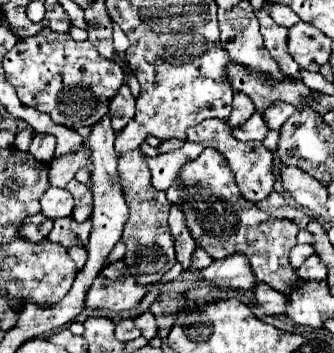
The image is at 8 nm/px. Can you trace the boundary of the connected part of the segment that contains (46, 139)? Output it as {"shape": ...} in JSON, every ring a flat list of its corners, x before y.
{"shape":[[36,133,32,143,30,143,30,153,42,163,50,163,54,147,56,147,56,137,54,135,50,135,50,133]]}

